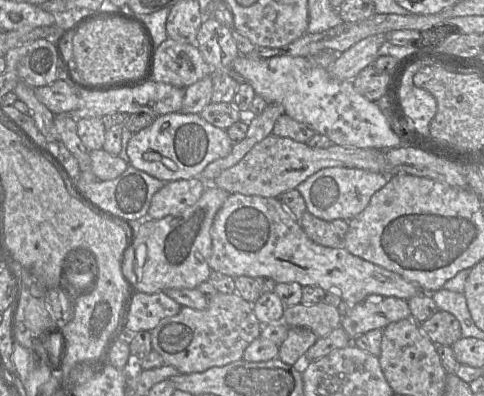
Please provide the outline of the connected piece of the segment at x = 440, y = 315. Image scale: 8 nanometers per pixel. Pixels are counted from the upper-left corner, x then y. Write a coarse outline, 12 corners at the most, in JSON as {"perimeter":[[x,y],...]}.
{"perimeter":[[437,311],[420,328],[435,345],[462,338],[459,321]]}

